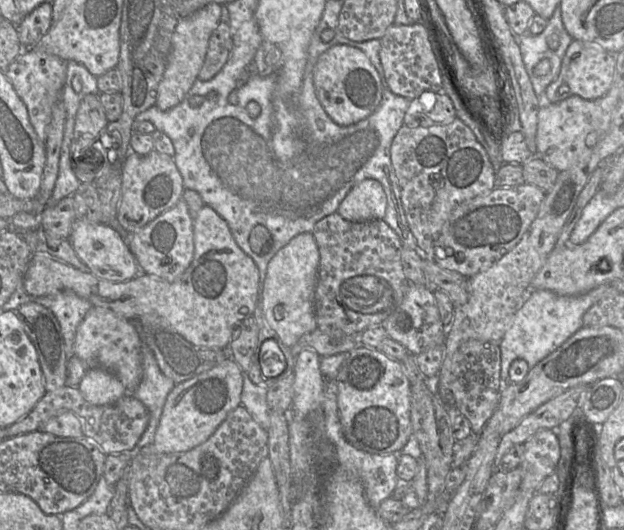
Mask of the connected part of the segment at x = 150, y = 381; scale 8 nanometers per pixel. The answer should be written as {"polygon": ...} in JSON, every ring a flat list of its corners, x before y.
{"polygon":[[145,345,141,349,142,379,132,394,149,410,150,419,146,431,137,444,141,449,153,443,166,399,175,383,159,369,152,351]]}

